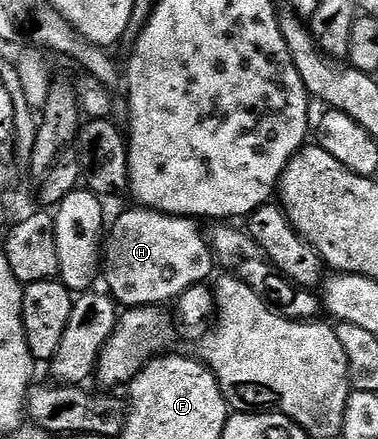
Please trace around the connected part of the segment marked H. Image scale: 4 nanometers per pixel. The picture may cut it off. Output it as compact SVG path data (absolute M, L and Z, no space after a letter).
M131 208L117 217L111 229L109 226L104 239L100 271L102 281L105 281L105 288L111 298L119 306L126 309L159 306L165 304L164 301L179 298L189 288L203 284L216 264L211 253L209 240L198 229L199 224L187 216L166 215L150 208Z

